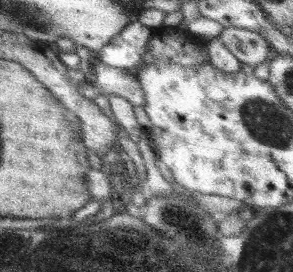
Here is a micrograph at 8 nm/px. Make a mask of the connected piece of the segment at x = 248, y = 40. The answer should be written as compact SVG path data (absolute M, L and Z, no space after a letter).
M237 27L224 28L218 39L241 63L254 68L268 58L271 59L274 53L264 35L257 31Z

